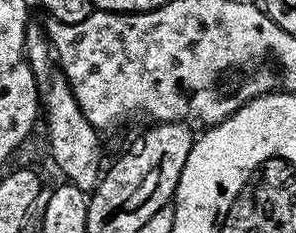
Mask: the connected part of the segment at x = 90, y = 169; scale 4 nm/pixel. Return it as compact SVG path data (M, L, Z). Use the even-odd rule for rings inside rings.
M34 23L27 24L26 62L30 64L38 88L44 125L46 121L46 141L50 144L50 157L54 160L55 167L66 176L63 178L69 184L92 191L98 185L100 170L103 168L102 149L98 146L100 133L92 123L88 123L84 111L80 111L80 103L76 103L74 89L58 67L54 47L50 44L47 30L43 26L41 29Z

